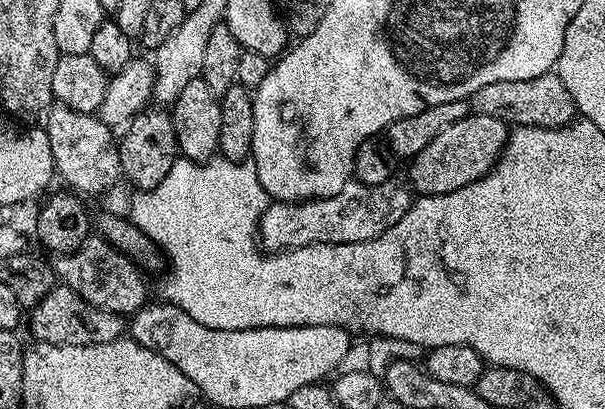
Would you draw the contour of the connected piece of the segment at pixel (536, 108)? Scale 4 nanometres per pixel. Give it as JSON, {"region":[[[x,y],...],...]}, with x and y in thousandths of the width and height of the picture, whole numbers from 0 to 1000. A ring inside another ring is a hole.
{"region":[[[921,178],[881,188],[874,198],[815,198],[815,208],[788,218],[782,271],[787,281],[821,286],[835,303],[860,311],[934,311],[954,281],[947,237],[940,237],[940,218],[934,218]]]}

